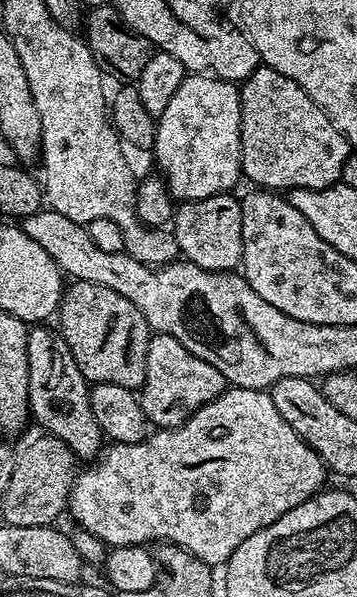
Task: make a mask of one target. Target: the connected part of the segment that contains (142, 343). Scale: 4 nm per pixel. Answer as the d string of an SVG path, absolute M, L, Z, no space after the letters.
M73 281L61 294L59 310L59 332L61 338L71 347L71 355L75 355L75 363L79 363L79 371L83 371L85 380L96 384L118 384L132 391L140 390L147 375L147 351L151 330L143 311L131 303L131 299L123 299L119 291L111 291L111 287L99 287L99 283Z

